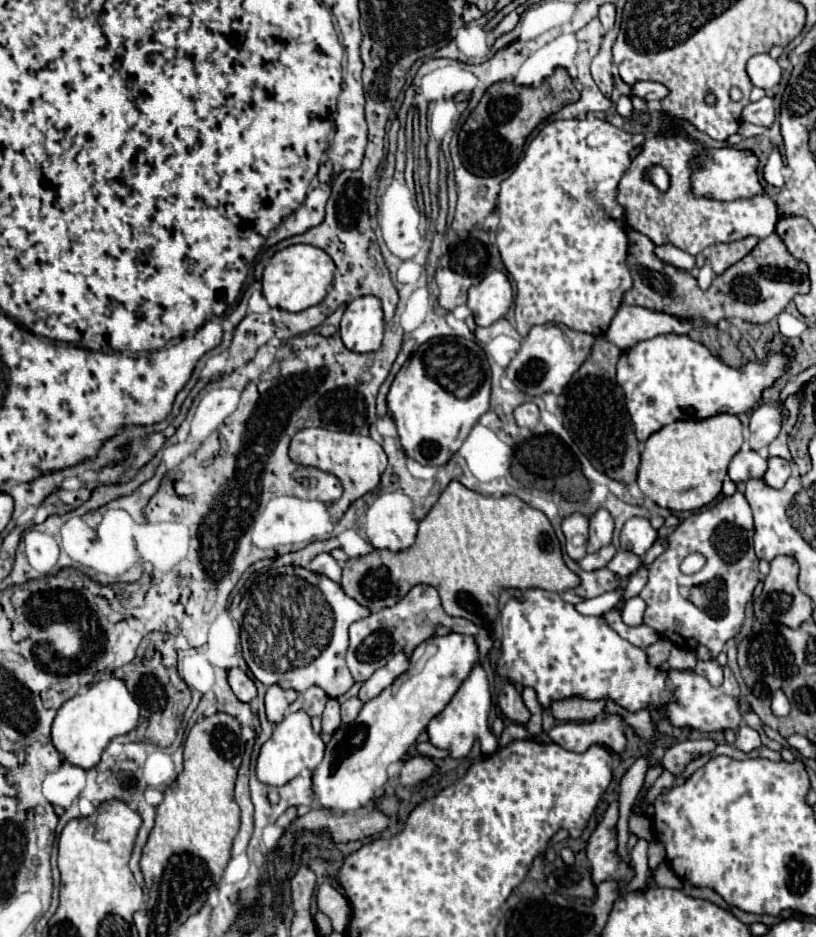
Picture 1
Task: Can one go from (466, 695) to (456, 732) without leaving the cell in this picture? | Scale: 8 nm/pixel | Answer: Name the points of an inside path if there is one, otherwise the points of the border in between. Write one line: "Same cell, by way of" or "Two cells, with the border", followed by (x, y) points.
Same cell, by way of (462, 724)

